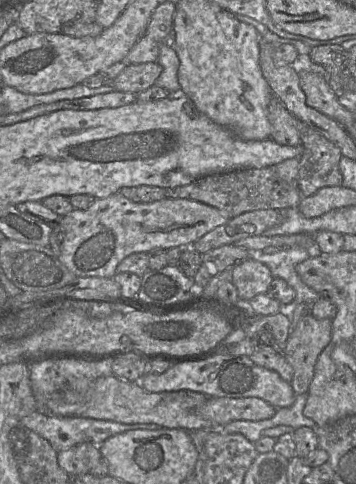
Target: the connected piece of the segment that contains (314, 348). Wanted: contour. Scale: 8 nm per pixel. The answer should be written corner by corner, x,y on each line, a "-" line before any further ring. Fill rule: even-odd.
311,313
292,328
283,355
294,371
290,384
296,395
308,393
317,358
331,340
331,328
331,320
316,319

